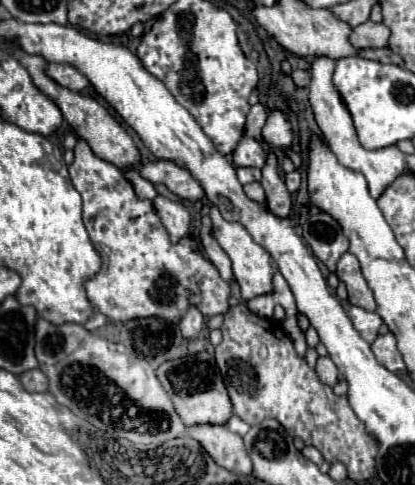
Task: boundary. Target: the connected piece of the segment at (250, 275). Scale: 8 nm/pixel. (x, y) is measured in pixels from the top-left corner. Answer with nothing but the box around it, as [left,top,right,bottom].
[210,207,272,301]

